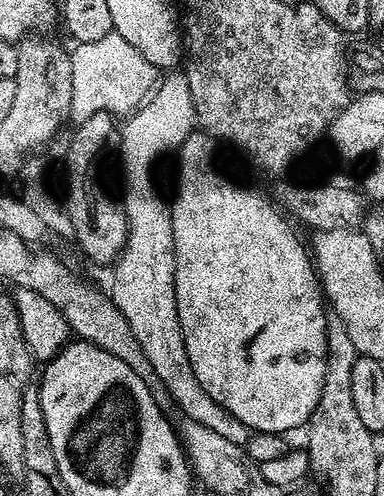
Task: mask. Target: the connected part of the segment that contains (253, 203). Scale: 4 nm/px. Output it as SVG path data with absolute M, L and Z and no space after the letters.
M195 131L187 135L181 144L177 157L177 198L171 201L173 219L173 254L175 255L175 303L179 315L179 327L183 331L183 343L187 347L187 359L191 359L191 371L195 371L195 379L211 395L219 407L223 407L239 423L255 433L288 434L288 429L297 429L308 422L315 411L315 403L319 403L319 395L323 391L323 375L325 374L325 352L327 351L327 302L323 296L323 288L315 268L314 258L310 250L293 234L293 229L280 217L282 214L275 208L272 200L264 201L257 193L228 181L221 173L216 173L209 164L213 161L213 134Z

